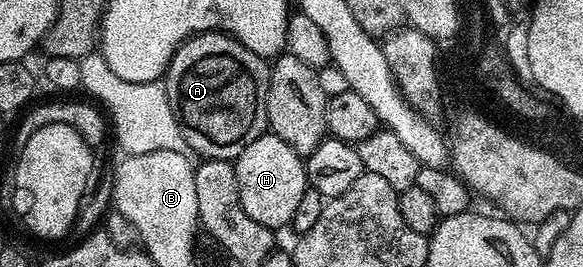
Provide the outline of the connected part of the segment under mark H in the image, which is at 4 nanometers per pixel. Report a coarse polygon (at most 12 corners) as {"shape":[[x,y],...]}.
{"shape":[[256,137],[233,164],[244,213],[293,224],[308,189],[303,156]]}

